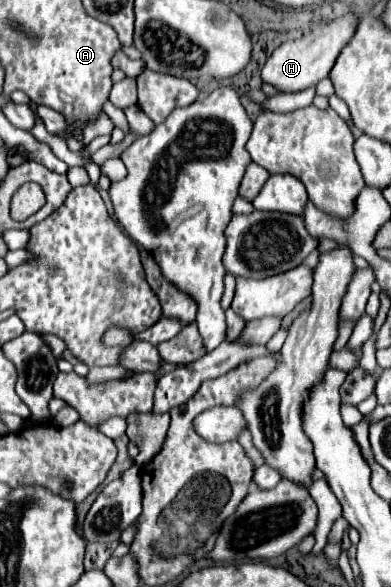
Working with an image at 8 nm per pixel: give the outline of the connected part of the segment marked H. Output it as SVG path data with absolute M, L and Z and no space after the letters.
M344 16L340 20L334 20L326 26L316 28L314 32L302 36L300 40L284 42L282 46L278 46L274 50L274 54L268 58L266 66L262 68L262 80L284 94L292 94L292 92L300 92L310 86L316 86L322 78L326 78L330 74L332 64L336 62L340 50L352 38L356 24L358 24L356 16Z

